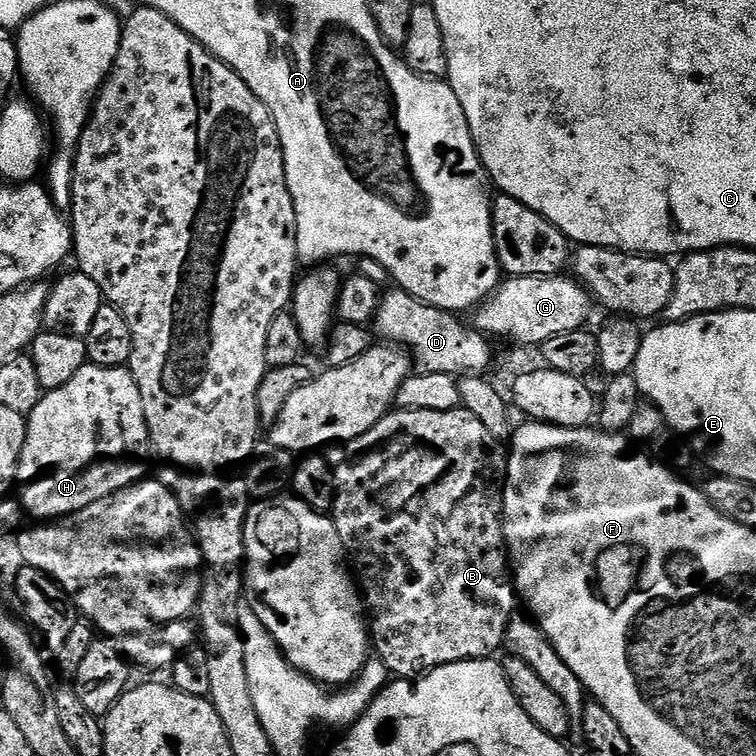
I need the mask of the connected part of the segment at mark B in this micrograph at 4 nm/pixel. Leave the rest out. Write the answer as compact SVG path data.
M461 406L454 410L393 410L387 416L383 416L373 428L366 430L366 434L362 434L356 440L347 441L346 448L348 448L348 457L340 465L337 463L334 468L336 473L336 493L334 494L330 519L338 530L338 538L342 542L347 559L350 561L350 568L354 573L354 579L359 591L362 593L363 603L370 613L370 644L375 655L376 652L380 655L381 661L379 660L379 663L385 673L402 680L415 680L423 676L424 673L431 672L432 669L441 668L447 664L462 662L463 660L487 660L495 657L497 655L496 651L503 646L504 640L506 641L508 623L512 621L513 615L518 608L518 593L514 587L513 577L510 575L510 557L504 543L504 477L508 475L508 452L505 445L496 440L494 434L490 434L490 430L486 430L486 426L482 426L482 422L478 422L478 418L474 418L474 414L470 414L470 410L466 410Z

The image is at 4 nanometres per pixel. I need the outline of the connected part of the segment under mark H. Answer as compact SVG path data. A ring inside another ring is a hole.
M91 362L84 364L70 382L47 389L27 417L26 442L18 458L15 483L20 484L20 507L36 519L33 521L55 522L73 516L78 510L137 484L145 479L147 472L144 471L147 468L149 471L150 449L142 394L138 394L138 382L134 382L127 367L103 368Z

